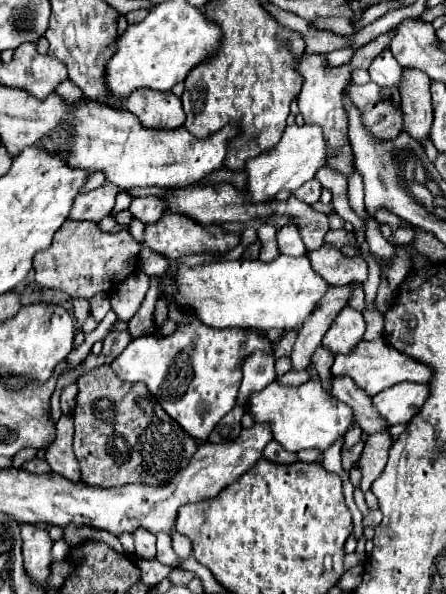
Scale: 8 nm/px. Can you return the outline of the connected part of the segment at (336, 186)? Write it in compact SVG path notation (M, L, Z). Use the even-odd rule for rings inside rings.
M325 166L317 172L315 178L319 180L323 188L327 188L332 192L332 203L336 213L345 222L350 222L354 226L354 232L362 229L363 223L358 215L349 206L347 179L336 170Z

